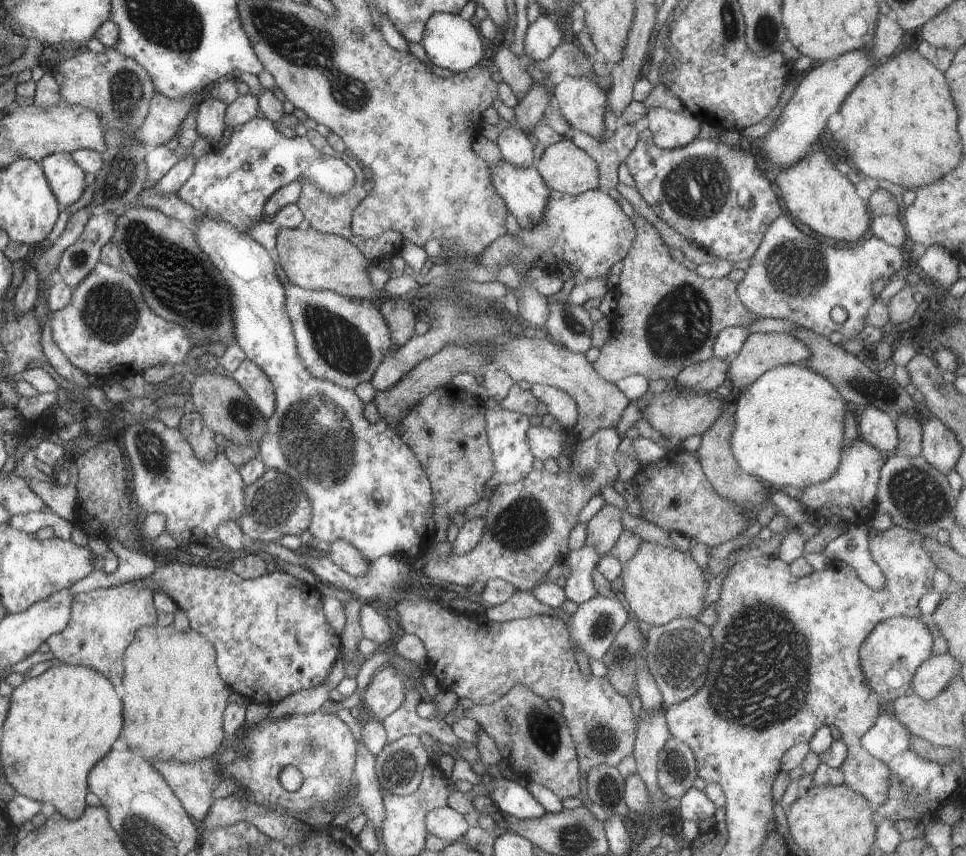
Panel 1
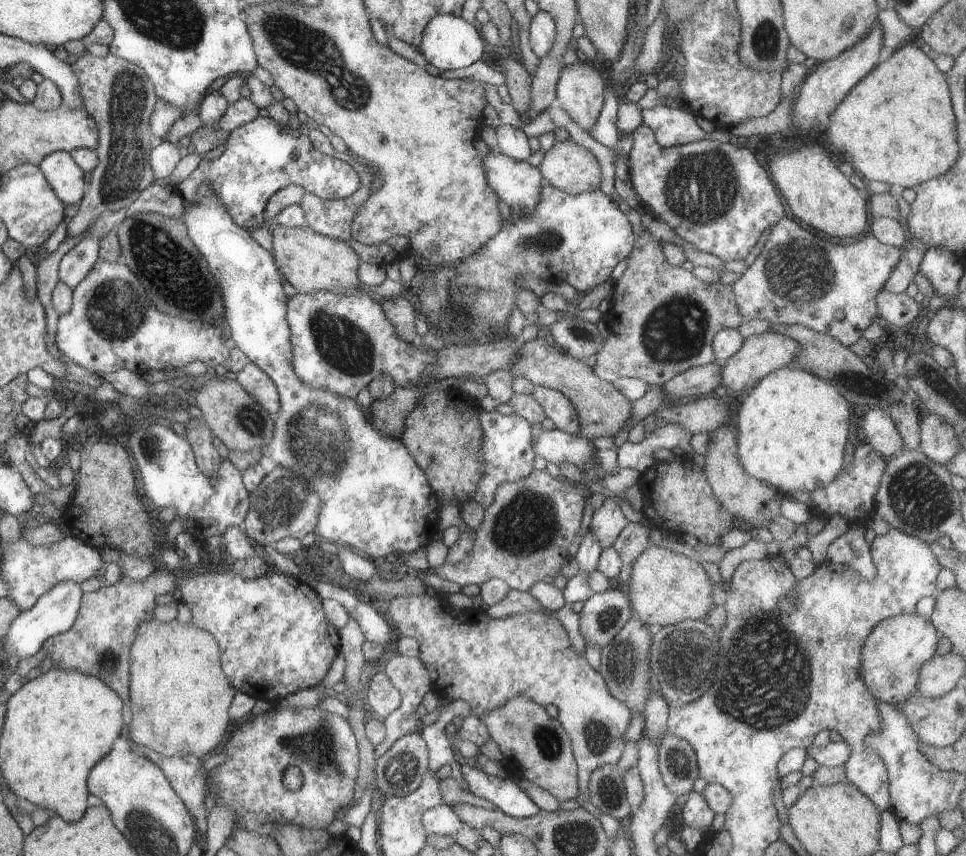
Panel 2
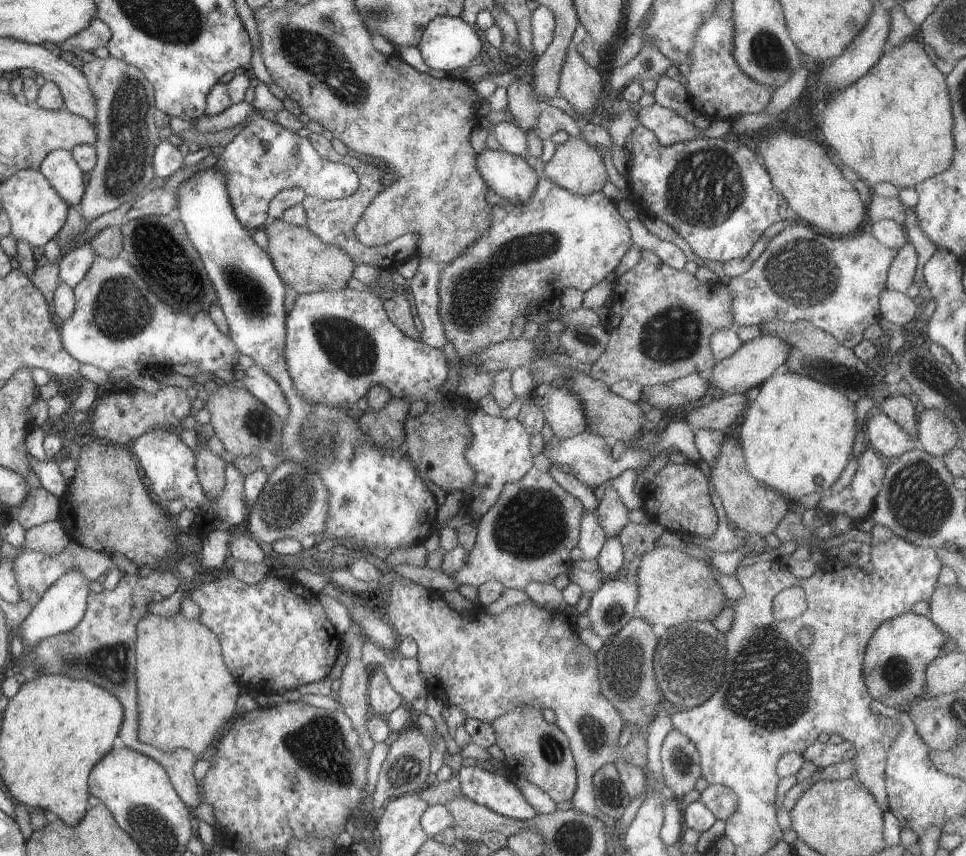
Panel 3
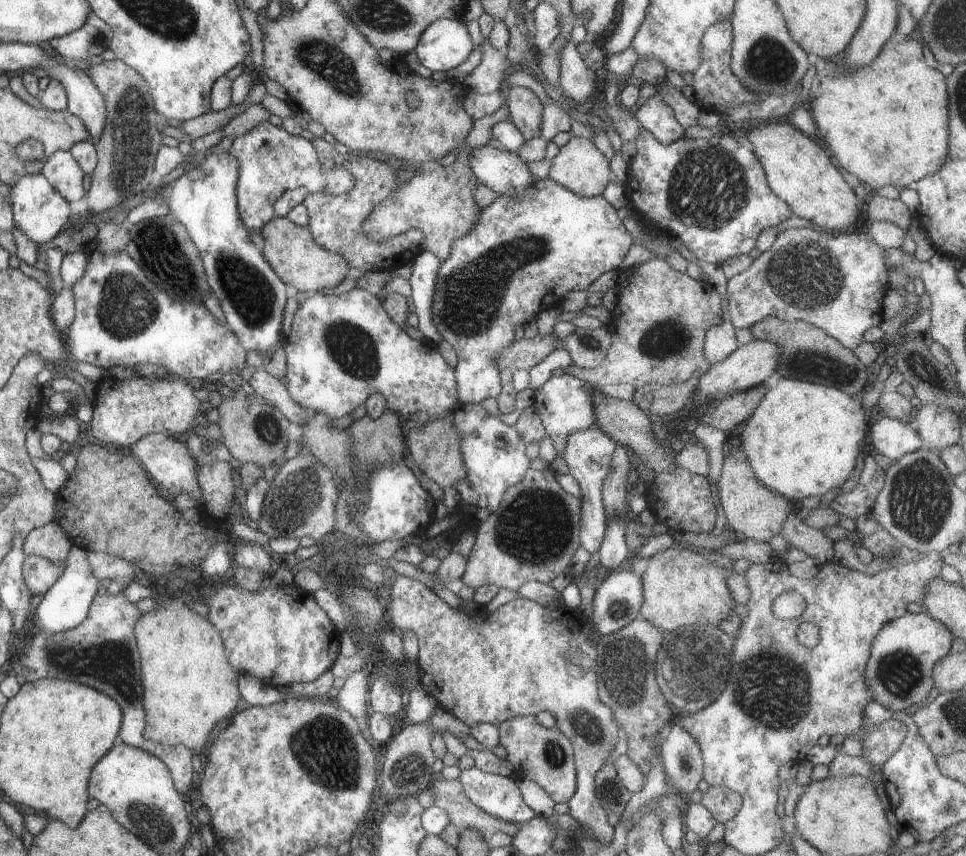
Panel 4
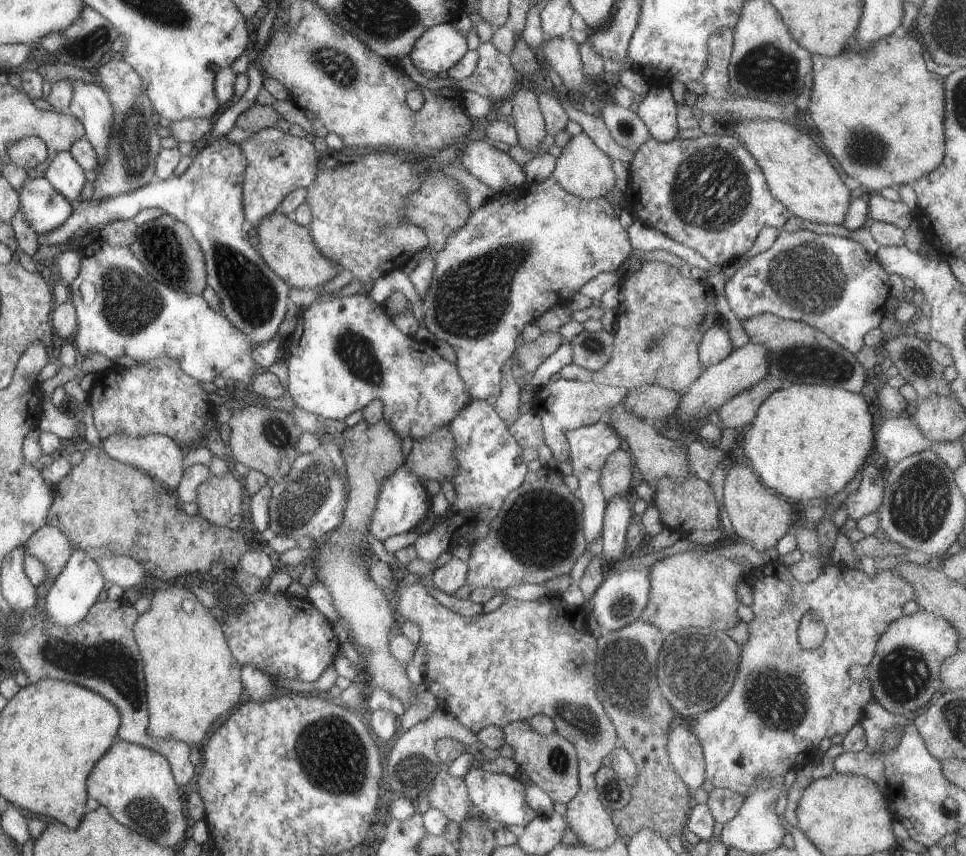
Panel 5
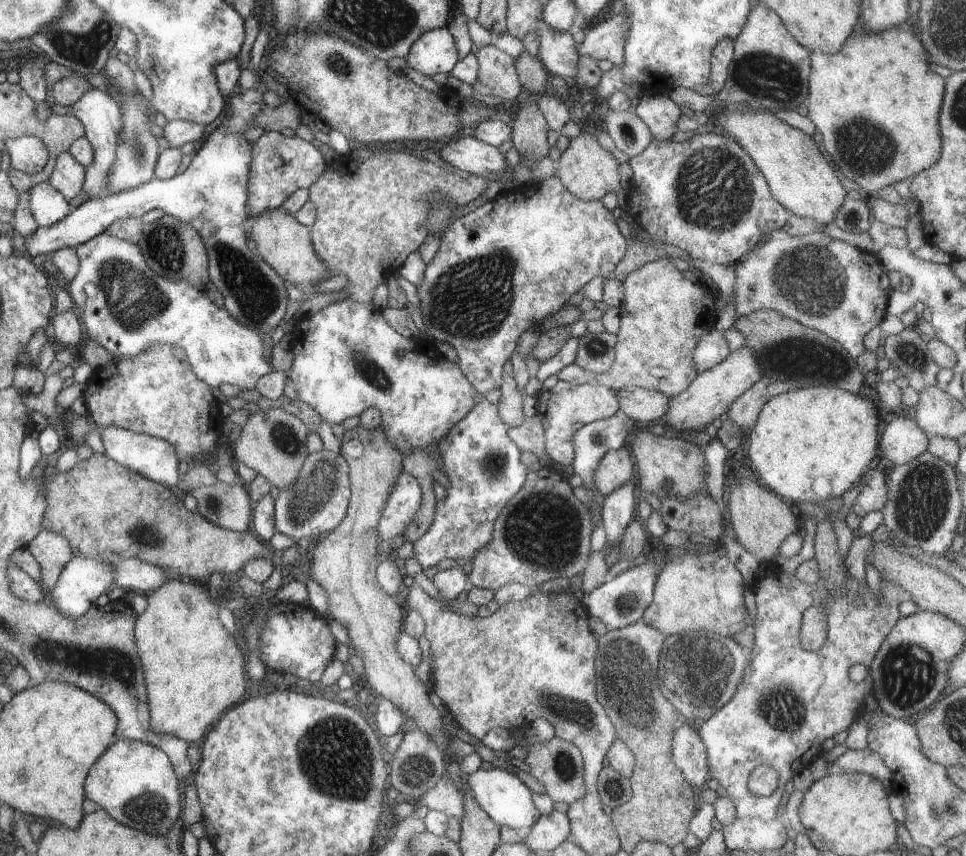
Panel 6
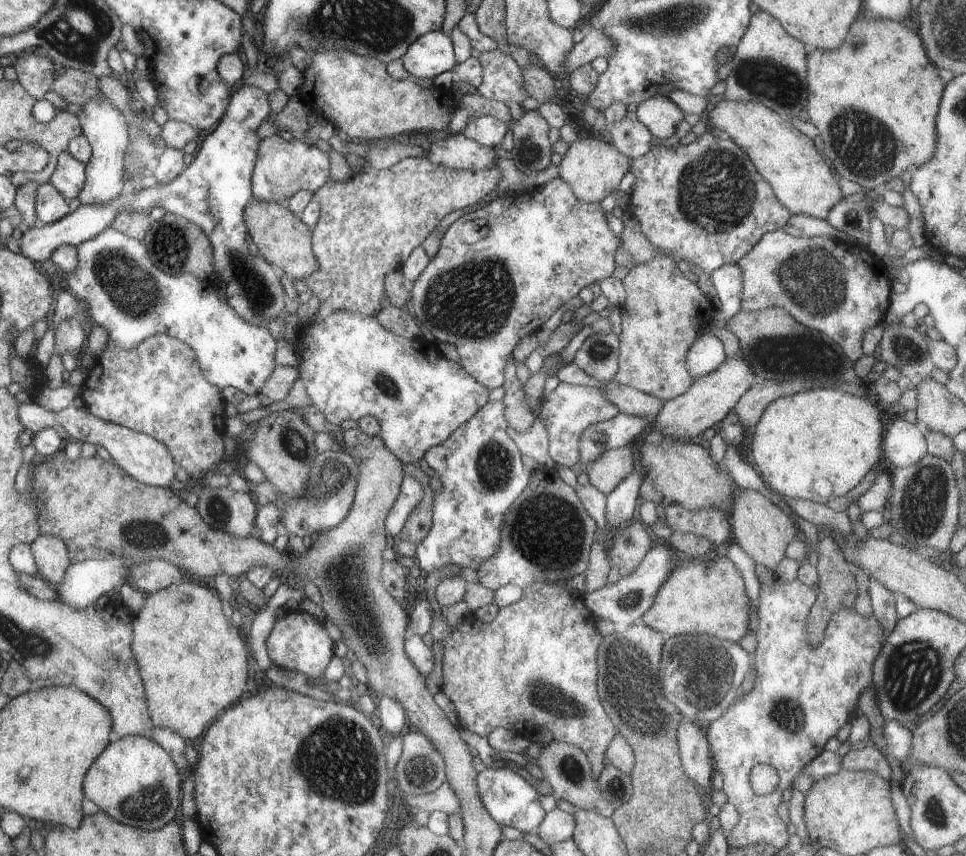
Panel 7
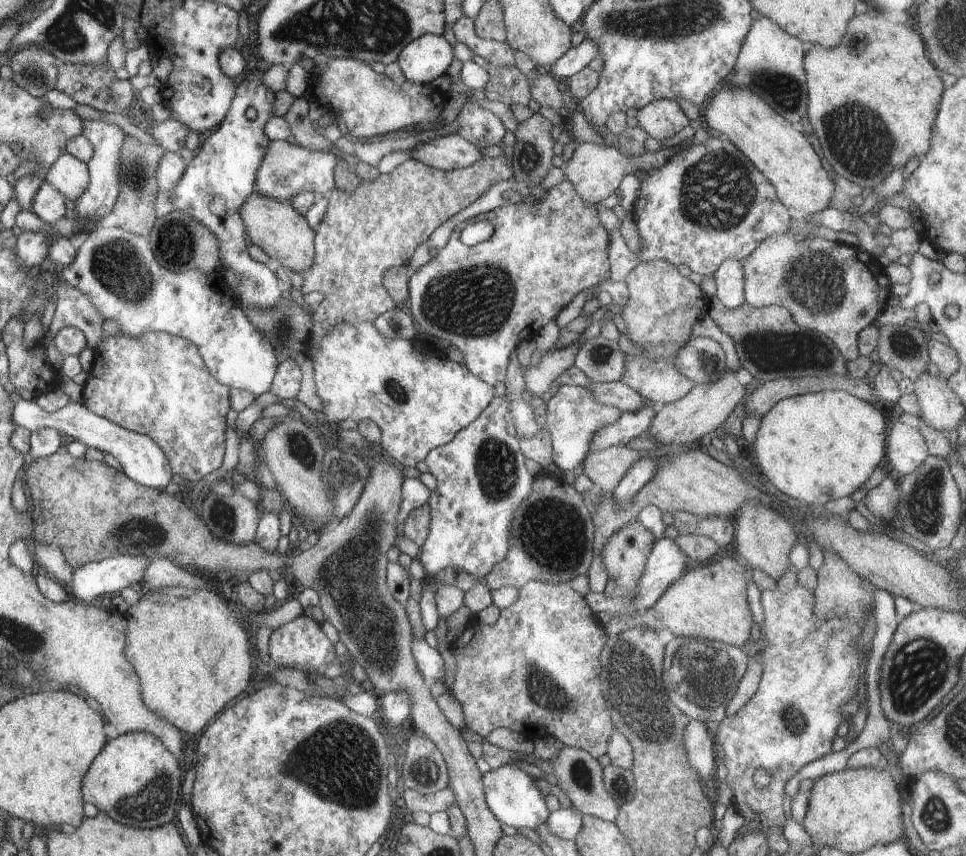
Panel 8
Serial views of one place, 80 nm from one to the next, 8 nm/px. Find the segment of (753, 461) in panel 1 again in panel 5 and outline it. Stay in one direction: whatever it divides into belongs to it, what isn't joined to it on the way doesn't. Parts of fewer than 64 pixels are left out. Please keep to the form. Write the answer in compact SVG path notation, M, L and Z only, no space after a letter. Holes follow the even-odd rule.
M786 383L782 390L774 391L760 405L756 418L741 434L743 454L750 460L751 468L761 482L789 502L814 498L829 500L836 492L844 490L866 466L866 458L875 448L873 411L874 404L860 393L826 385Z

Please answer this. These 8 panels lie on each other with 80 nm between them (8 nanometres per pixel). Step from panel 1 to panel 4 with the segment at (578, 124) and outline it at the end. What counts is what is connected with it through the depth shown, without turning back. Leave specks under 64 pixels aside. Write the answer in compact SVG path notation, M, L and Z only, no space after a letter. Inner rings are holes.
M572 40L559 50L560 88L566 100L573 105L593 97L596 75L585 65L582 55Z

